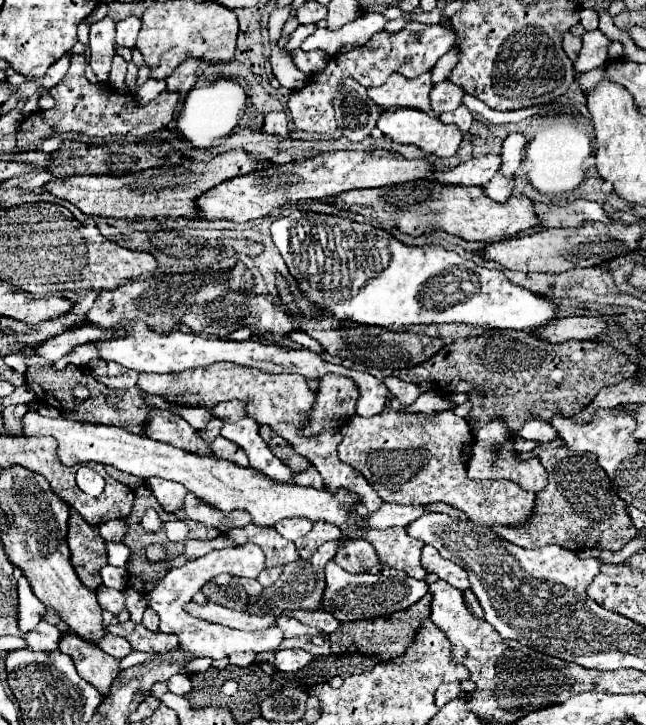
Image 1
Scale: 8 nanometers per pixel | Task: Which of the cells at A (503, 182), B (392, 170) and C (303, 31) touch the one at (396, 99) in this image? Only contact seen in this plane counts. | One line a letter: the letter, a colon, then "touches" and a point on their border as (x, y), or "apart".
A: apart
B: apart
C: apart

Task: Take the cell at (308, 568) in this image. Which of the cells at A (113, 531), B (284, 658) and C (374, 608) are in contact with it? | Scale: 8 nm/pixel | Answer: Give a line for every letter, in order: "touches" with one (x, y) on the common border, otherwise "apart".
A: apart
B: apart
C: touches (324, 584)

